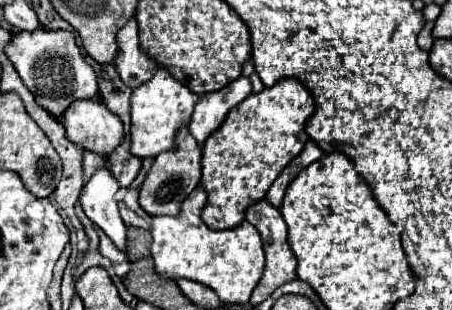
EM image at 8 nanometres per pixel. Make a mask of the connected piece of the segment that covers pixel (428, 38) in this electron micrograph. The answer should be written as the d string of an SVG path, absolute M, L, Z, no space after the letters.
M426 23L422 27L420 35L418 35L418 47L424 49L424 51L430 51L430 47L432 47L432 35L430 35L430 31L432 31L432 23Z

